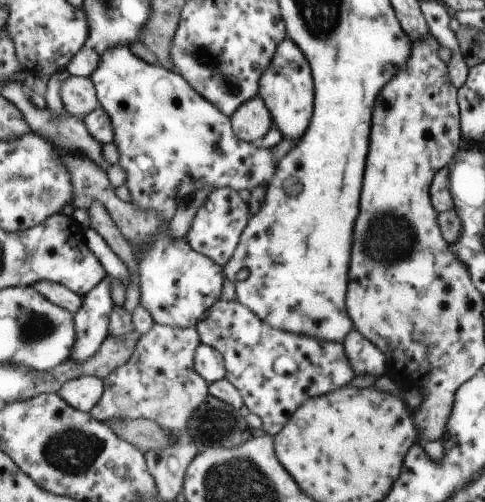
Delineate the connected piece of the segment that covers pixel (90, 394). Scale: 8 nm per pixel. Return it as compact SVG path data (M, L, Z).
M81 376L63 385L59 394L79 410L90 412L104 396L104 380L97 376Z

